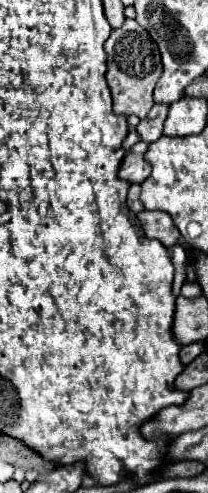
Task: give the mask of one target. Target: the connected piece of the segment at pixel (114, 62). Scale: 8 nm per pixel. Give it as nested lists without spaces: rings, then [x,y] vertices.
[[[125,19],[125,23],[119,29],[113,29],[107,43],[107,85],[111,89],[113,97],[113,111],[119,115],[137,115],[145,119],[149,109],[153,107],[153,89],[157,79],[161,77],[161,55],[151,39],[151,35],[135,21]]]

